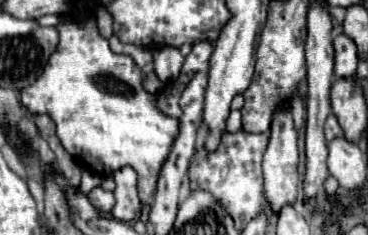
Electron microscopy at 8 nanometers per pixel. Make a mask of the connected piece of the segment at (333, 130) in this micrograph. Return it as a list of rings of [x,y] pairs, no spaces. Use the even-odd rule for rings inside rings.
[[[331,113],[331,115],[327,117],[327,123],[325,123],[325,139],[327,139],[327,141],[331,141],[333,137],[339,137],[339,135],[343,135],[341,125],[339,125],[337,117]]]

